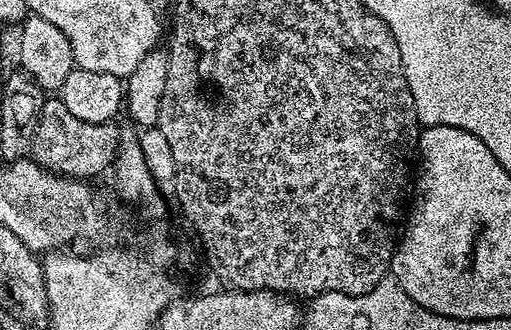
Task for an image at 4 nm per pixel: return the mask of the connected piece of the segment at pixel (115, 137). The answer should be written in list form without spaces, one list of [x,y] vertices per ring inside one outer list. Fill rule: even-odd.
[[[60,97],[43,98],[40,103],[32,158],[44,169],[54,171],[57,175],[83,181],[93,180],[93,175],[111,170],[120,142],[118,125],[114,121],[109,123],[80,121],[80,117],[76,117],[65,107]]]

